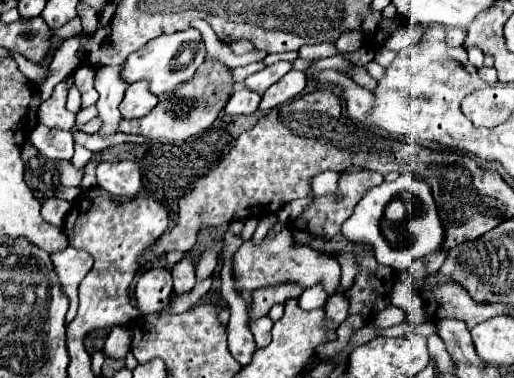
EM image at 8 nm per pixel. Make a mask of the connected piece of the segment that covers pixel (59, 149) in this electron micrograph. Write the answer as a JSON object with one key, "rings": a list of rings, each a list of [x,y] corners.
{"rings":[[[38,124],[30,134],[32,144],[50,160],[70,160],[74,154],[74,138],[70,130],[58,130]]]}

